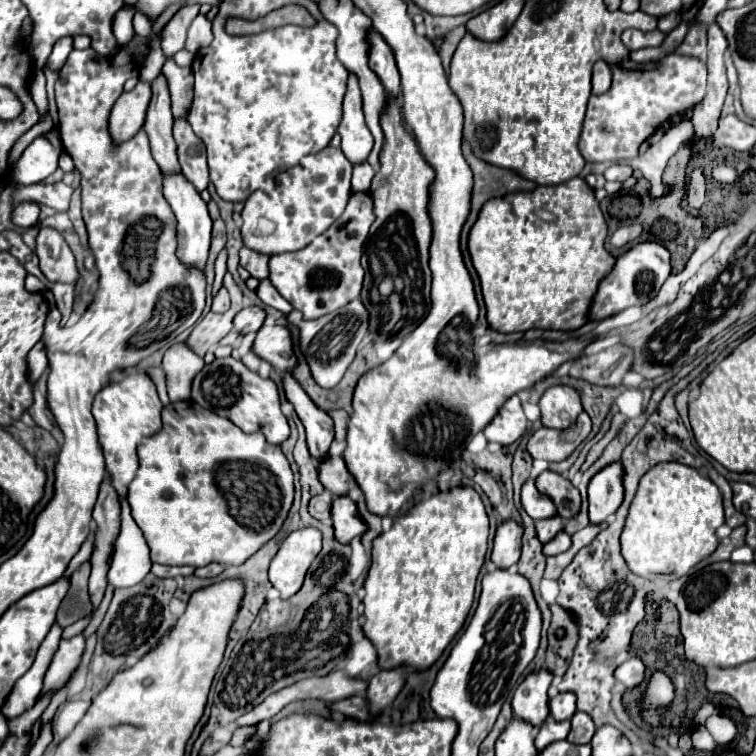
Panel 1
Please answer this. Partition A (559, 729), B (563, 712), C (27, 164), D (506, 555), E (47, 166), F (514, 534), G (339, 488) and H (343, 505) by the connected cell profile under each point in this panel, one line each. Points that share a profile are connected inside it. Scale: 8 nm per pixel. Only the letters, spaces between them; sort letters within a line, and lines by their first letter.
A
B
C E
D F
G
H

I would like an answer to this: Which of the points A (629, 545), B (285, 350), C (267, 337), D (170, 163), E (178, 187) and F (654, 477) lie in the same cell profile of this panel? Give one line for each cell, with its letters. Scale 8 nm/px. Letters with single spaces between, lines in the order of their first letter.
A F
B C
D
E

